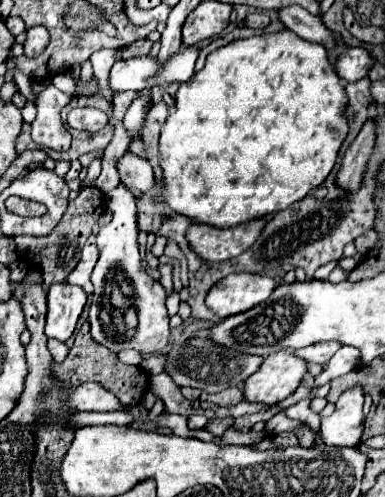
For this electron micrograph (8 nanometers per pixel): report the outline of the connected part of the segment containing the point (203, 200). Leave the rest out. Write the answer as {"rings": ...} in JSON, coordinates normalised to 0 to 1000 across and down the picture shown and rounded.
{"rings":[[[751,58],[558,99],[538,111],[532,135],[465,175],[455,211],[439,219],[413,276],[423,380],[397,400],[439,412],[449,429],[569,461],[745,421],[860,348],[875,304],[906,268],[896,219],[896,175],[870,151],[844,95],[792,82]]]}

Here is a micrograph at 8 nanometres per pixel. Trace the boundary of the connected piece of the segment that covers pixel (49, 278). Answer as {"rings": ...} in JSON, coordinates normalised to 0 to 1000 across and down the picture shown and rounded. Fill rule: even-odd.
{"rings":[[[210,376],[205,396],[179,408],[164,441],[148,449],[148,457],[122,477],[39,477],[60,521],[81,537],[101,537],[112,553],[112,569],[127,577],[138,569],[169,569],[174,553],[195,541],[205,529],[205,505],[216,501],[226,477],[236,473],[242,453],[252,441],[273,429],[273,392],[252,376]]]}

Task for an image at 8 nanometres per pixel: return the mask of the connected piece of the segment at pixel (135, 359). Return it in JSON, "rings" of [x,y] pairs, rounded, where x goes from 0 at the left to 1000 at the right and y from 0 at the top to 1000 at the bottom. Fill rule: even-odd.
{"rings":[[[345,702],[312,706],[306,720],[325,732],[358,736],[369,722],[366,712]]]}

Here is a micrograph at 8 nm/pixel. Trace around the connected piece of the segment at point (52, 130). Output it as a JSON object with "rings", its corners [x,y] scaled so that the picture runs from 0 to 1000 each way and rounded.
{"rings":[[[122,171],[91,191],[86,207],[96,215],[96,235],[81,247],[81,276],[112,300],[174,304],[184,268],[158,247],[158,219],[184,203],[184,191],[153,183],[143,171]]]}

